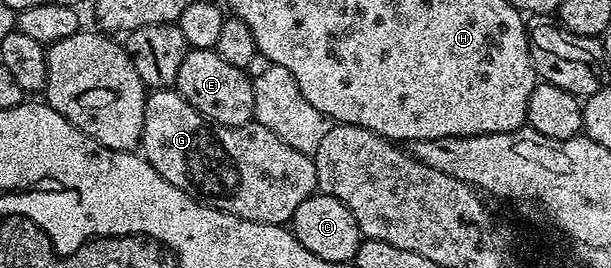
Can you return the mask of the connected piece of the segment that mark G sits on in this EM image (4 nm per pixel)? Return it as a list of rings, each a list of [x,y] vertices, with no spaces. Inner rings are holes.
[[[175,88],[153,90],[147,95],[139,149],[162,180],[174,184],[174,188],[186,192],[197,202],[242,220],[284,226],[291,223],[298,204],[318,190],[316,164],[309,155],[295,151],[255,120],[244,126],[217,126],[200,115]]]

